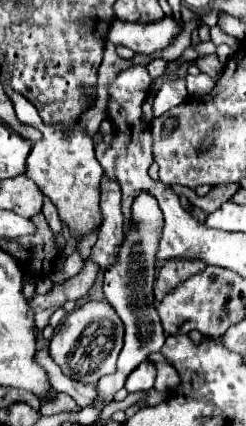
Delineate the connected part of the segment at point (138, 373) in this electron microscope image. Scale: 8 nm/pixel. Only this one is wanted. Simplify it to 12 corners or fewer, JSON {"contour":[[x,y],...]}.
{"contour":[[144,360],[126,378],[128,392],[150,390],[156,380],[156,366]]}

